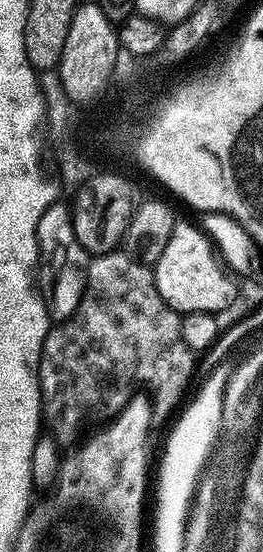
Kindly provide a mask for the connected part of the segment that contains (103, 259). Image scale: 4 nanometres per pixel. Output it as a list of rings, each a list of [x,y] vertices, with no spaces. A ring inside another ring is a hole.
[[[114,250],[94,255],[85,269],[83,298],[67,319],[50,327],[41,347],[41,361],[37,368],[73,368],[73,376],[81,374],[81,388],[91,392],[109,408],[119,406],[122,412],[127,402],[146,388],[153,395],[152,407],[156,415],[174,415],[173,407],[181,400],[189,379],[193,376],[194,353],[190,352],[181,334],[181,316],[162,298],[157,289],[153,268],[134,260],[124,250]]]

